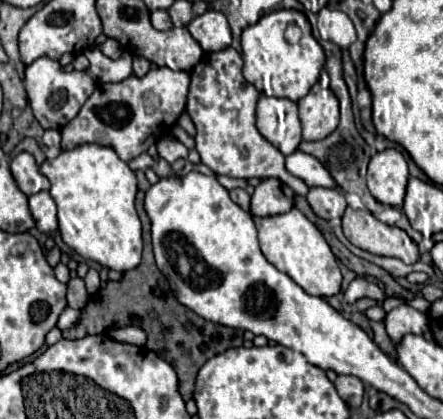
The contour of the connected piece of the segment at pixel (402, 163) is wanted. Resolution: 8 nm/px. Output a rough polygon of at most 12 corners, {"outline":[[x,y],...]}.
{"outline":[[399,149],[371,157],[367,187],[379,203],[399,207],[407,161]]}

